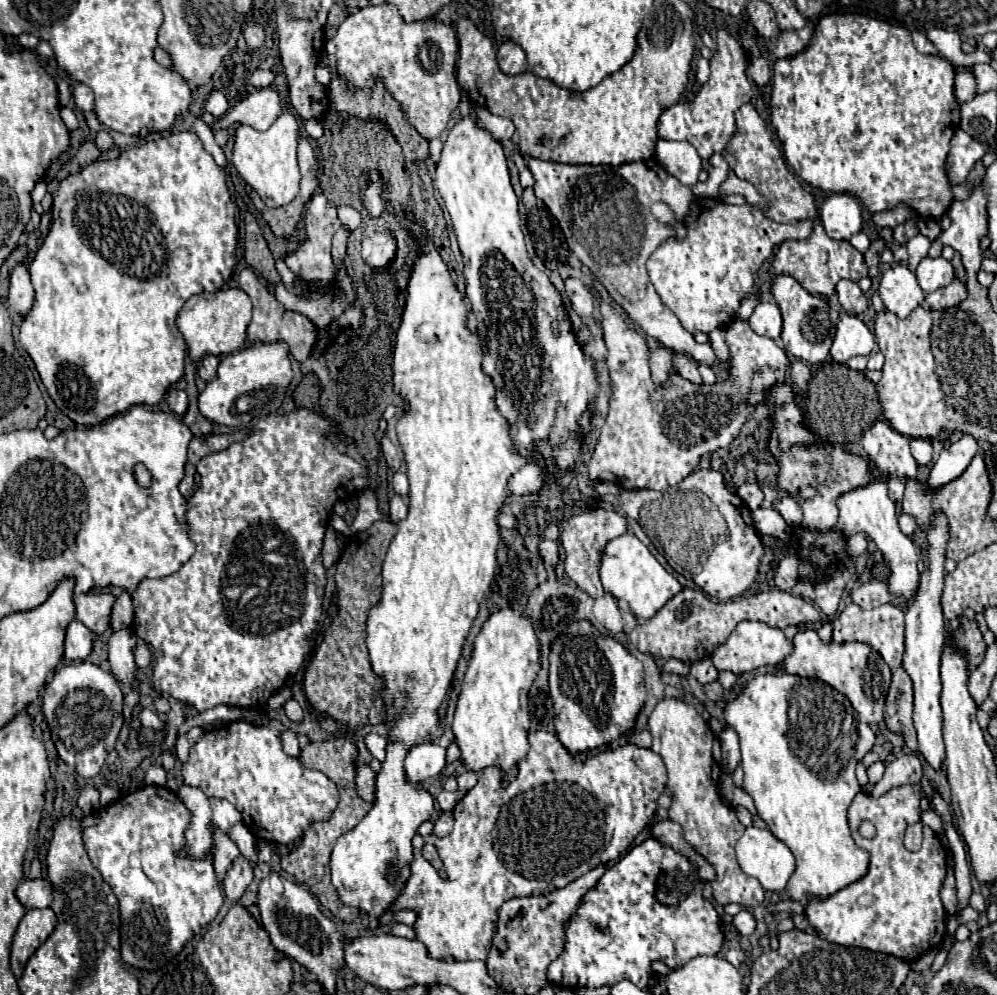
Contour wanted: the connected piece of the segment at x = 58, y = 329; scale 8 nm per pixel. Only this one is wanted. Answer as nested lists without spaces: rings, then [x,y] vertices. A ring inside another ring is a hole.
[[[176,132],[168,136],[158,136],[156,140],[144,142],[140,146],[132,146],[122,150],[122,154],[114,160],[94,162],[86,166],[80,174],[66,178],[58,192],[54,194],[54,220],[50,234],[46,236],[42,248],[38,250],[34,262],[30,264],[30,276],[36,290],[34,308],[24,316],[20,326],[20,344],[26,348],[30,358],[40,372],[40,378],[56,402],[56,406],[76,424],[94,426],[104,422],[106,418],[128,410],[136,404],[156,406],[162,402],[166,390],[176,384],[184,376],[184,358],[186,358],[186,342],[176,328],[176,316],[182,304],[200,292],[218,292],[224,282],[232,276],[237,263],[236,245],[238,242],[238,228],[236,228],[236,204],[230,198],[224,170],[216,166],[214,158],[204,150],[200,138],[194,132]],[[98,246],[106,246],[106,258],[100,254]]]

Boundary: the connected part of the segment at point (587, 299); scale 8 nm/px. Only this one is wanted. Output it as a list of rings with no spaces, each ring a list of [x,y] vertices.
[[[566,278],[564,284],[566,284],[566,294],[568,294],[570,302],[572,302],[572,308],[574,308],[580,316],[590,318],[592,312],[594,312],[594,302],[592,302],[590,290],[588,290],[588,288],[582,284],[582,280],[578,280],[578,278]]]

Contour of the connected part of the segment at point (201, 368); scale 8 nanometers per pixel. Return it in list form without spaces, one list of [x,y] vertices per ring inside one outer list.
[[[206,356],[198,362],[198,376],[204,382],[210,382],[216,378],[216,368],[218,368],[218,358],[216,356]]]

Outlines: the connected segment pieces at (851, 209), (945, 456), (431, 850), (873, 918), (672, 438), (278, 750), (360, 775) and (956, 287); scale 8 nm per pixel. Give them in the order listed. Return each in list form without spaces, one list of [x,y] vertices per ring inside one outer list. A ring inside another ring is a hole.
[[[832,194],[820,206],[820,220],[832,240],[850,240],[862,230],[862,206],[852,194]]]
[[[964,434],[958,442],[954,442],[950,448],[940,452],[940,456],[930,472],[928,484],[932,488],[938,488],[942,484],[952,482],[966,470],[966,466],[970,464],[970,460],[974,458],[976,452],[978,452],[978,440],[974,436]]]
[[[426,843],[423,847],[422,854],[430,864],[438,871],[442,878],[446,878],[443,869],[443,863],[437,853],[437,850],[434,845]]]
[[[920,784],[896,786],[878,798],[866,792],[854,796],[848,808],[848,824],[856,846],[870,854],[870,866],[860,880],[840,892],[828,898],[810,896],[804,912],[824,940],[884,952],[904,962],[914,962],[940,946],[946,934],[946,910],[940,900],[940,888],[948,870],[946,850],[928,826],[924,826],[924,840],[918,852],[906,850],[902,842],[904,830],[920,820],[920,812]],[[862,820],[870,820],[876,826],[872,840],[858,834]]]
[[[594,290],[594,296],[600,304],[604,342],[608,348],[606,366],[610,372],[612,394],[608,400],[608,416],[600,430],[596,450],[588,464],[590,480],[614,482],[620,488],[648,488],[648,490],[666,490],[684,480],[700,462],[704,454],[712,454],[718,448],[726,448],[740,432],[752,408],[766,404],[766,388],[788,380],[788,356],[786,352],[768,336],[752,332],[748,320],[734,320],[726,330],[726,342],[730,346],[730,376],[712,386],[696,386],[682,378],[678,372],[672,372],[666,386],[656,386],[650,374],[650,348],[646,338],[628,328],[624,318]]]
[[[238,720],[210,730],[190,748],[190,758],[182,764],[182,778],[206,796],[226,798],[236,806],[242,812],[244,826],[256,838],[288,846],[310,824],[332,816],[338,804],[338,788],[326,774],[304,768],[298,758],[290,758],[282,750],[280,732],[278,720],[270,720],[266,726]],[[268,778],[274,782],[268,782]]]
[[[368,764],[356,766],[356,792],[362,800],[374,802],[374,772]]]
[[[954,278],[952,284],[928,294],[922,302],[922,308],[924,310],[944,310],[944,308],[958,306],[962,300],[966,300],[966,286],[958,278]]]

